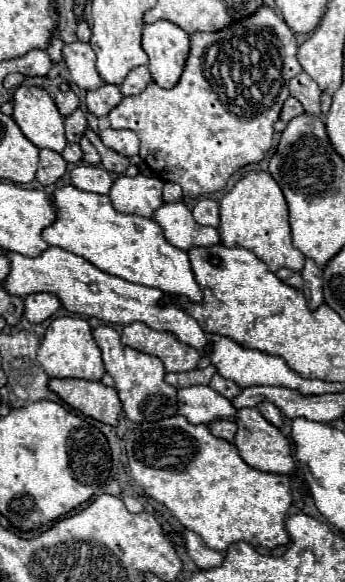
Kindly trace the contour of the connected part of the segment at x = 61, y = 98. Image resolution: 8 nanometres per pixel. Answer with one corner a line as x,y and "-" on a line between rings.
65,91
65,93
59,93
55,97
55,105
63,117
69,117
79,107
79,99
73,91

